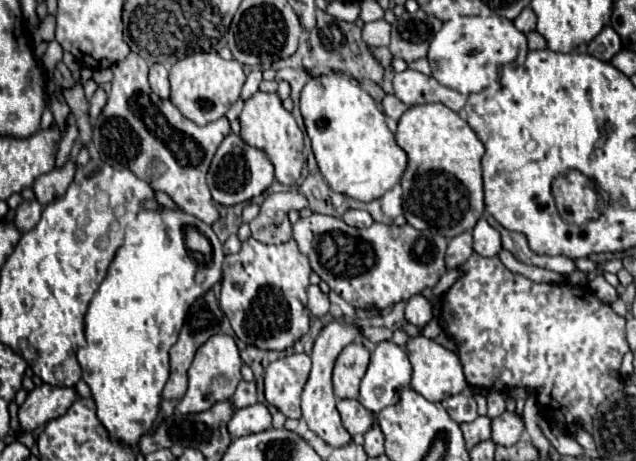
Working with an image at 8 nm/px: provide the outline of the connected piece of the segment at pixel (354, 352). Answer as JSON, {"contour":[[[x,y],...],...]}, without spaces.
{"contour":[[[358,342],[348,344],[340,352],[332,374],[336,398],[358,398],[358,386],[368,368],[368,360],[370,352]]]}

